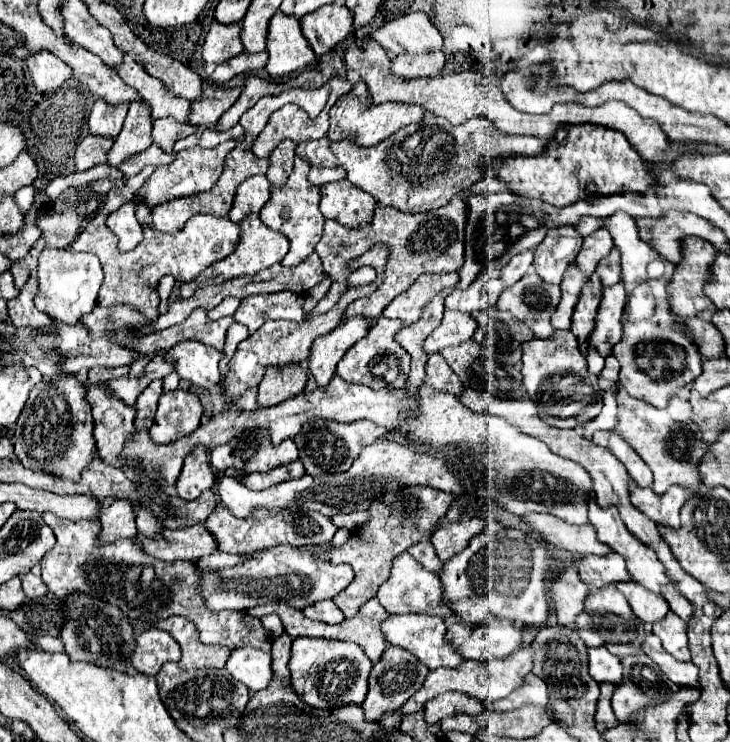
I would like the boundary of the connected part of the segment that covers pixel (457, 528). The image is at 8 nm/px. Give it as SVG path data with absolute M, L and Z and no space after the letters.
M473 517L473 519L463 519L459 523L449 523L449 525L441 527L431 537L435 553L439 555L441 561L455 557L459 551L463 551L469 545L471 537L475 537L479 531L483 531L489 523L491 523L491 519Z

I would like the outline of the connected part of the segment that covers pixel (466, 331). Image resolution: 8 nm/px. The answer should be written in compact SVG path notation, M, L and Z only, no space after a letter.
M445 309L441 325L431 333L429 339L425 339L423 349L429 355L431 353L439 353L445 347L469 341L473 337L475 329L477 329L477 321L469 313Z

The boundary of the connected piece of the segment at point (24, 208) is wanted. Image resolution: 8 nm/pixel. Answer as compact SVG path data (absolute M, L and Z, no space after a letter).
M23 187L23 189L19 189L19 191L15 193L15 201L17 201L19 211L21 211L21 213L27 213L29 207L33 205L35 197L37 197L37 189L35 189L35 187Z

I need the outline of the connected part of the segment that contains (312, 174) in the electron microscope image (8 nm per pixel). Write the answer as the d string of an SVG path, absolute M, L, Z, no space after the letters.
M311 167L309 171L309 181L315 185L325 185L331 181L339 181L345 179L347 173L343 167L333 167L333 169L319 169L319 167Z

